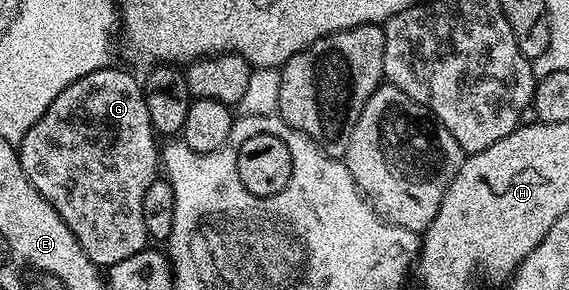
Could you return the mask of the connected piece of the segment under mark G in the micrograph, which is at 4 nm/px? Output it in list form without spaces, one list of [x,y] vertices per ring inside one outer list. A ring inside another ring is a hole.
[[[109,66],[94,70],[90,74],[78,78],[70,86],[66,86],[66,90],[62,90],[62,94],[58,94],[58,98],[54,98],[54,102],[50,102],[46,114],[42,114],[42,118],[38,118],[38,122],[34,122],[34,126],[30,126],[30,130],[26,130],[26,138],[22,138],[22,142],[18,146],[20,165],[26,178],[30,178],[30,182],[38,190],[38,194],[42,194],[42,198],[46,198],[46,202],[50,202],[50,206],[54,206],[54,210],[58,210],[62,222],[66,222],[66,226],[70,226],[70,230],[74,234],[74,238],[78,238],[82,250],[86,250],[86,254],[98,266],[117,264],[122,262],[122,258],[130,258],[130,254],[138,254],[142,249],[149,247],[150,237],[146,230],[146,222],[142,218],[142,198],[146,194],[146,190],[150,190],[150,186],[158,179],[158,169],[162,164],[162,152],[158,144],[156,148],[156,139],[158,139],[158,133],[150,122],[150,110],[146,110],[143,83],[139,79],[135,80],[130,73],[123,72],[122,69],[115,68],[115,66]]]

